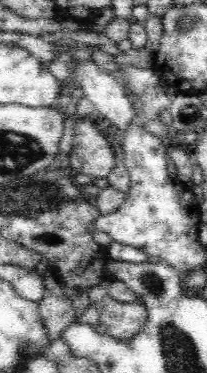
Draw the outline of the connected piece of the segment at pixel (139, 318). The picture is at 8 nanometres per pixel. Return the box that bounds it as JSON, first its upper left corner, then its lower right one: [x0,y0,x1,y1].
[96,296,148,340]

